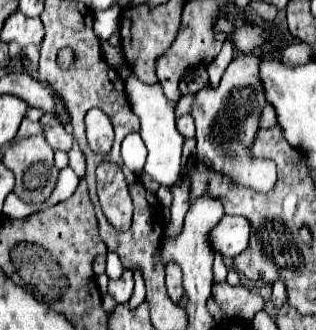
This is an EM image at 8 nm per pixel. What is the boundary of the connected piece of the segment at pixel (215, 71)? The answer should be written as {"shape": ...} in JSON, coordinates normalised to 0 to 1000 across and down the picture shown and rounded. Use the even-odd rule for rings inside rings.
{"shape":[[[718,109],[696,161],[652,200],[671,267],[687,267],[728,188],[737,182],[731,112]]]}

